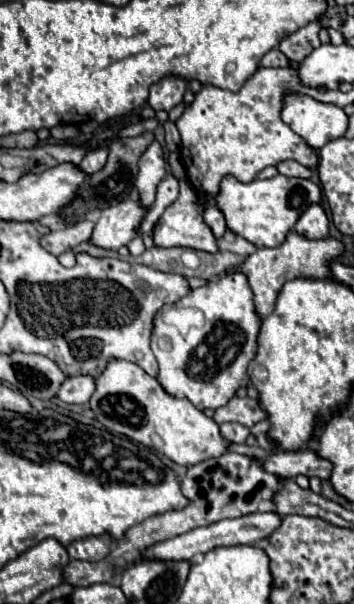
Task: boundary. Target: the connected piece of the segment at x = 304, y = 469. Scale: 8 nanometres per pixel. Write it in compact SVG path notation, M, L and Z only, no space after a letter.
M302 450L302 452L276 452L262 460L262 468L270 474L276 474L278 478L296 478L300 474L312 478L318 476L320 480L326 480L330 476L332 464L328 460L318 458L314 450Z

